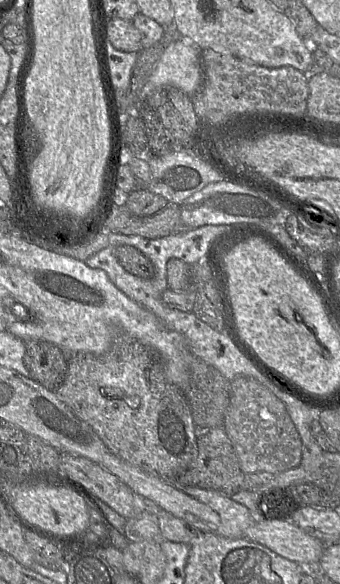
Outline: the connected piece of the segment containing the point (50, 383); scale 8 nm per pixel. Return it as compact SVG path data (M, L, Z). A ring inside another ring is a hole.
M47 341L24 342L26 352L23 361L31 379L55 392L63 383L67 373L67 354Z

